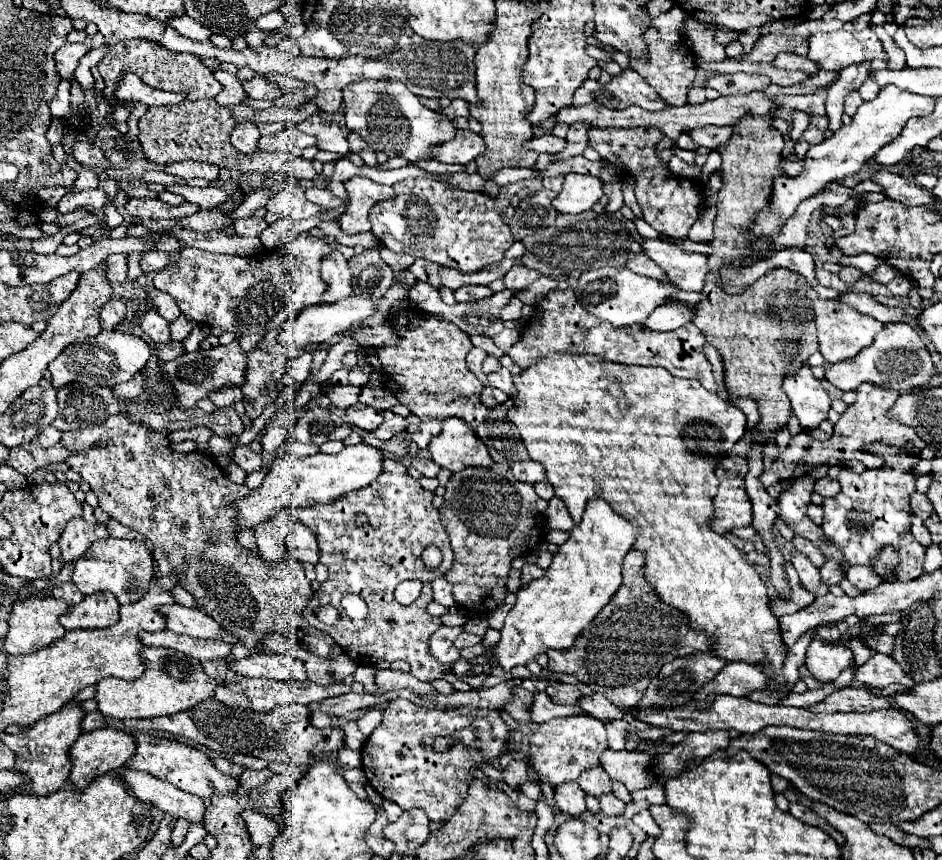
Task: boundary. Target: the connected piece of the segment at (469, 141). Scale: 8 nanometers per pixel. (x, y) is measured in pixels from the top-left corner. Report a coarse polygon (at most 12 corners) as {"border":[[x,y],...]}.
{"border":[[457,130],[447,144],[431,148],[445,164],[466,165],[484,151],[480,134]]}

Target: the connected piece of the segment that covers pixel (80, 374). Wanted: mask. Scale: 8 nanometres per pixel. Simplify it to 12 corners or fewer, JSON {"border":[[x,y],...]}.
{"border":[[131,332],[69,344],[53,386],[113,386],[145,368],[151,346]]}

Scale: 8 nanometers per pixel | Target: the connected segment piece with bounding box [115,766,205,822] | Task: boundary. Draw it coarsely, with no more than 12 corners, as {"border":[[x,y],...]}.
{"border":[[115,770],[143,802],[189,822],[203,820],[203,800],[151,774]]}

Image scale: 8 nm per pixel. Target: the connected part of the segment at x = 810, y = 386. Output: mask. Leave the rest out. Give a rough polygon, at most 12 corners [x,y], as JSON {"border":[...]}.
{"border":[[803,364],[783,380],[791,410],[805,430],[817,428],[831,398]]}

